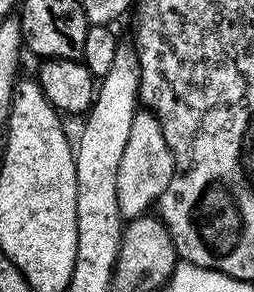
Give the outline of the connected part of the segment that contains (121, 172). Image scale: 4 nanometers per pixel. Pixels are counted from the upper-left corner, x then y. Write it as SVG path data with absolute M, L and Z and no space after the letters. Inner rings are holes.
M140 109L134 114L132 128L128 133L127 146L120 157L116 177L117 205L125 220L143 216L157 202L174 174L171 149L164 139L163 129L150 110Z

